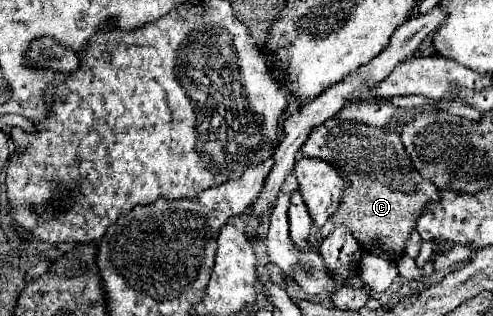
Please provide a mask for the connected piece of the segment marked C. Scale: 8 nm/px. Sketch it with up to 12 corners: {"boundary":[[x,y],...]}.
{"boundary":[[340,117],[312,129],[304,157],[346,181],[320,231],[348,225],[396,261],[438,197],[396,129]]}

